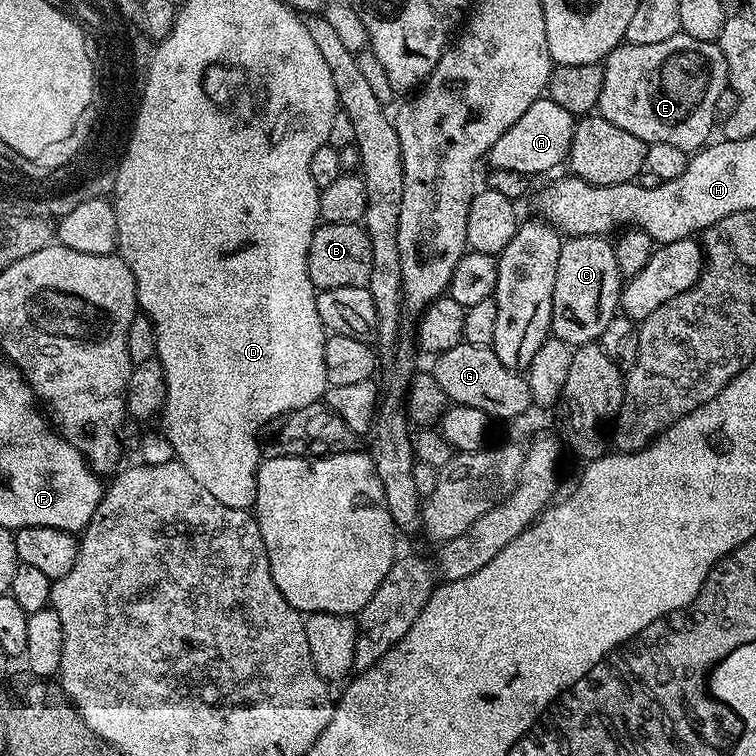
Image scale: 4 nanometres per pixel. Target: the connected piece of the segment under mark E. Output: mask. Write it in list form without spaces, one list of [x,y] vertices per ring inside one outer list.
[[[685,32],[674,34],[674,38],[666,38],[662,42],[653,42],[651,46],[621,42],[603,60],[602,67],[604,77],[598,112],[614,122],[614,126],[634,134],[634,138],[642,138],[647,145],[666,142],[666,146],[678,146],[678,150],[689,154],[705,147],[713,139],[712,127],[718,124],[718,100],[729,89],[730,61],[722,54],[719,43],[690,38]]]

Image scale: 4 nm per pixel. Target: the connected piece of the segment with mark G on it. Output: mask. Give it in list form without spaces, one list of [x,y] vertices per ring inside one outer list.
[[[459,344],[454,350],[446,350],[435,357],[436,365],[430,368],[432,377],[442,386],[452,404],[474,406],[489,418],[512,420],[533,407],[532,394],[527,379],[521,373],[510,370],[498,362],[498,354],[483,344]]]

